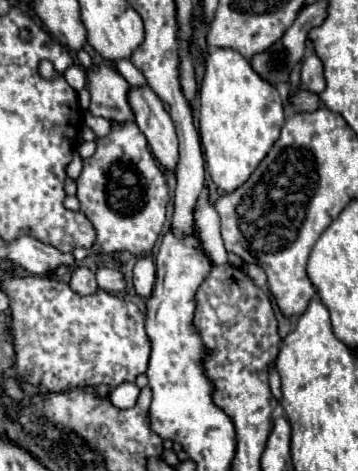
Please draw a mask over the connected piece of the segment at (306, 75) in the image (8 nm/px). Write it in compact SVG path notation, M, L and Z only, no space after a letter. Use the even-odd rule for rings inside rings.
M308 54L302 60L302 74L300 74L300 88L312 94L320 94L326 88L326 80L322 74L322 62L316 54Z

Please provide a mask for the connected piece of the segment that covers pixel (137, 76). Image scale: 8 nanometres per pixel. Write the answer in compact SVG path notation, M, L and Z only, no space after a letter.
M120 60L120 62L116 64L116 68L118 68L118 72L128 80L128 84L130 84L132 88L144 88L144 86L148 86L148 82L146 82L146 78L142 76L142 72L140 72L130 60Z

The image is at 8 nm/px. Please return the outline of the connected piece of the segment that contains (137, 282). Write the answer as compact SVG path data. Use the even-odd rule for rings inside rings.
M142 256L138 258L136 266L134 266L134 288L140 296L148 298L152 292L156 280L156 264L150 256Z

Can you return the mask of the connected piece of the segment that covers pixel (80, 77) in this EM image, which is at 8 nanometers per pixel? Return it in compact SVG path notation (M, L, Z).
M78 64L70 66L70 68L64 72L64 78L66 78L66 82L68 82L74 90L82 90L82 88L86 86L86 72L84 72L84 68L78 66Z

